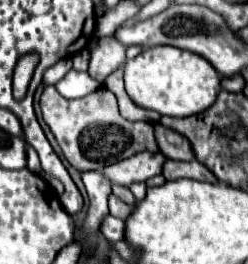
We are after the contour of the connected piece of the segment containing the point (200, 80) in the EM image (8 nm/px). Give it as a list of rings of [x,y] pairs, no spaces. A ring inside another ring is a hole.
[[[167,45],[149,47],[135,59],[125,61],[123,73],[125,73],[127,95],[139,107],[153,109],[169,117],[189,117],[199,111],[205,111],[207,107],[211,107],[211,103],[215,103],[215,95],[221,89],[219,85],[221,77],[215,71],[215,67],[207,63],[207,59],[191,51]]]

